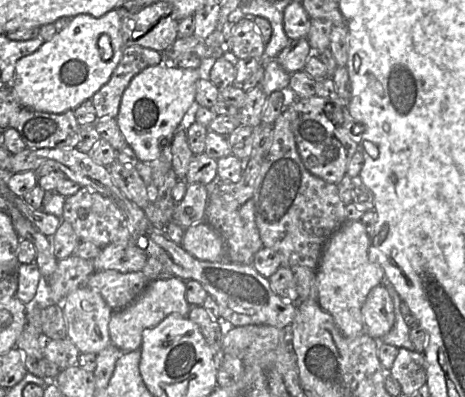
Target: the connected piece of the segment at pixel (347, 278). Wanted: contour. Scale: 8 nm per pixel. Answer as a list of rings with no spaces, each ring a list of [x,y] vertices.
[[[345,221],[325,243],[316,273],[317,303],[333,317],[340,332],[348,338],[364,333],[362,306],[369,292],[385,280],[381,266],[369,260],[369,244],[361,221]]]

